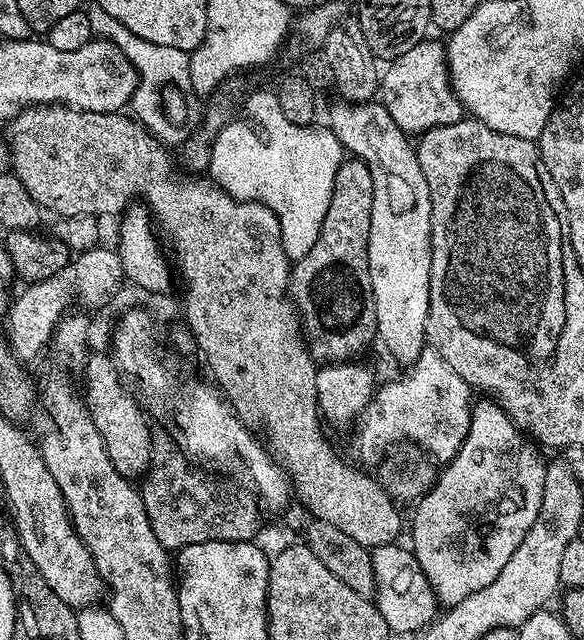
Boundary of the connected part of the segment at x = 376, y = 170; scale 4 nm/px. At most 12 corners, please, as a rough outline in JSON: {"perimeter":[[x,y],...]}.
{"perimeter":[[378,100],[329,129],[373,176],[369,280],[378,341],[425,349],[429,184]]}

